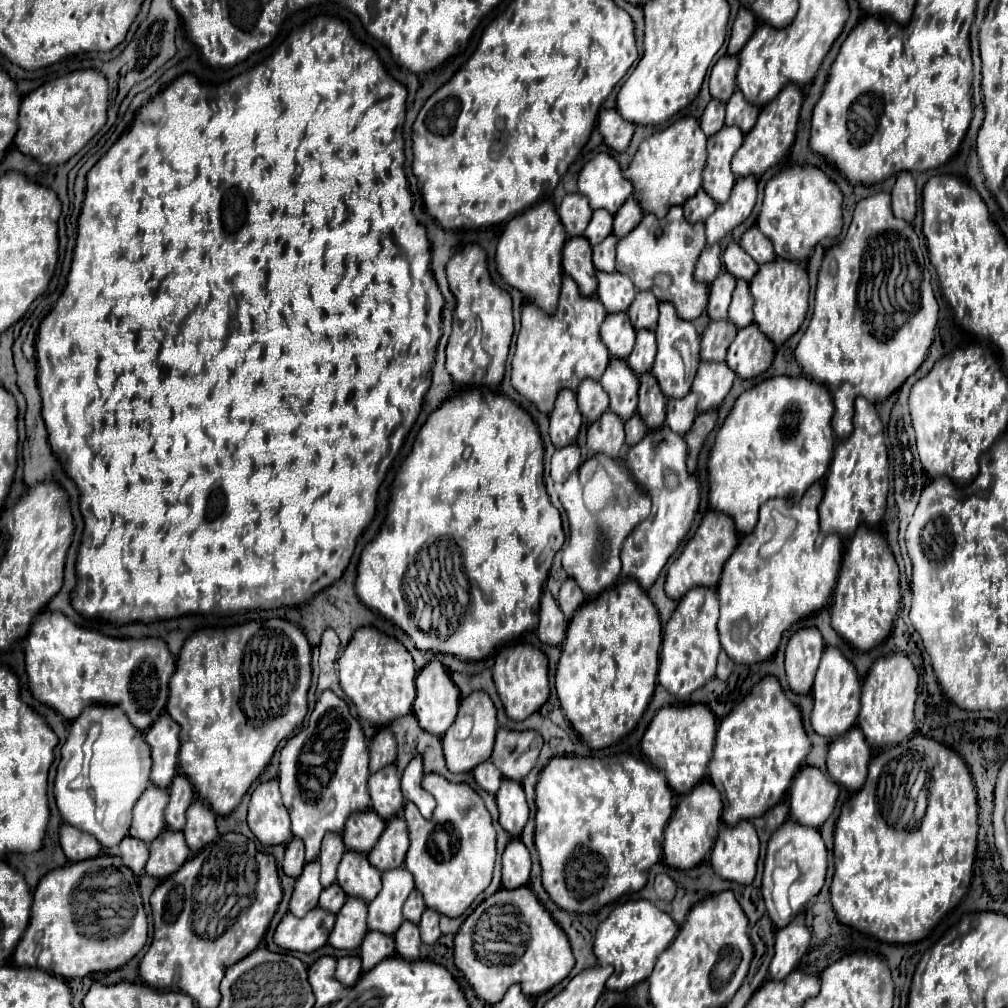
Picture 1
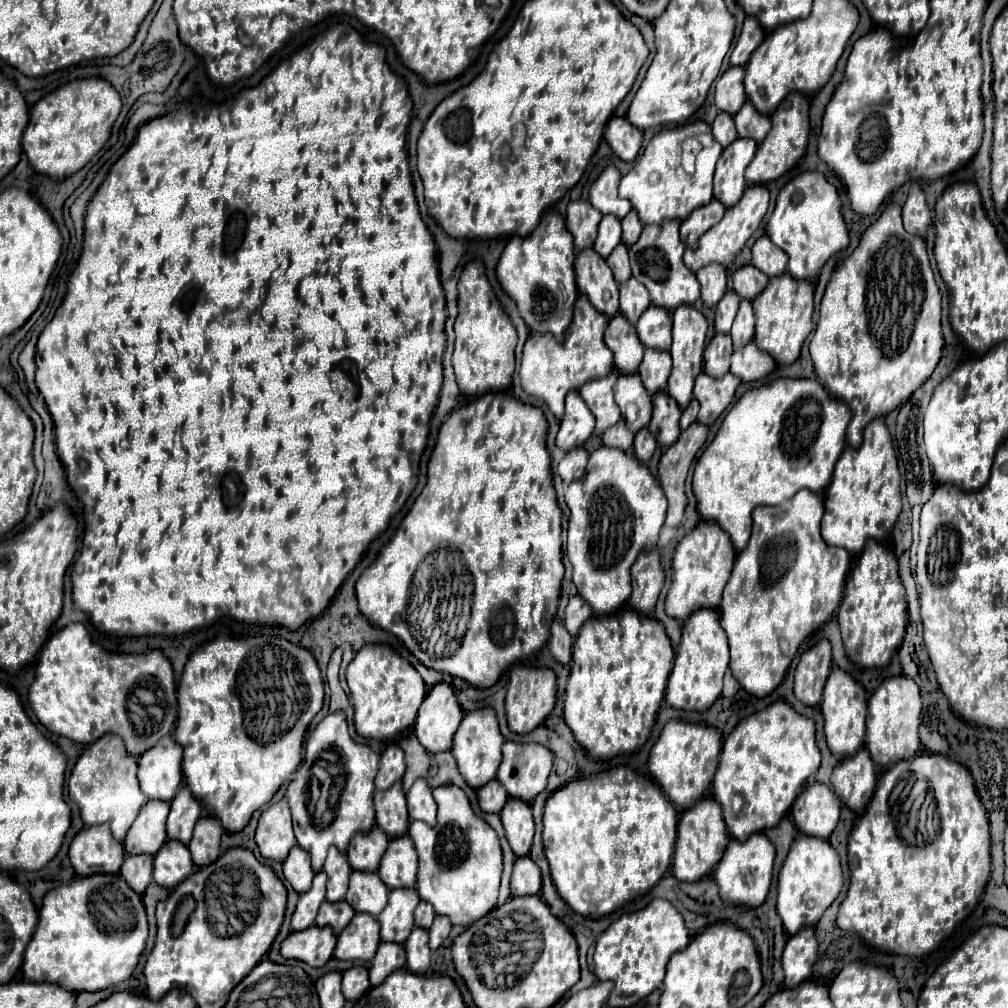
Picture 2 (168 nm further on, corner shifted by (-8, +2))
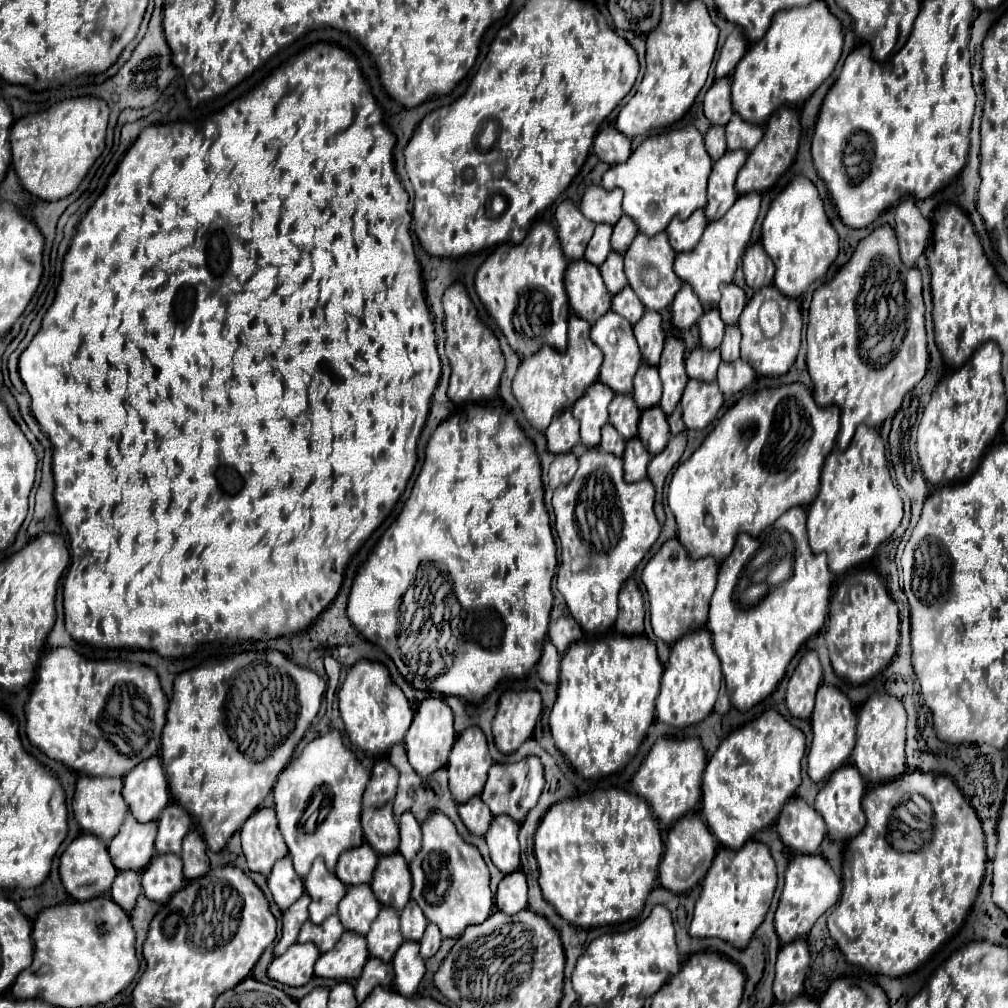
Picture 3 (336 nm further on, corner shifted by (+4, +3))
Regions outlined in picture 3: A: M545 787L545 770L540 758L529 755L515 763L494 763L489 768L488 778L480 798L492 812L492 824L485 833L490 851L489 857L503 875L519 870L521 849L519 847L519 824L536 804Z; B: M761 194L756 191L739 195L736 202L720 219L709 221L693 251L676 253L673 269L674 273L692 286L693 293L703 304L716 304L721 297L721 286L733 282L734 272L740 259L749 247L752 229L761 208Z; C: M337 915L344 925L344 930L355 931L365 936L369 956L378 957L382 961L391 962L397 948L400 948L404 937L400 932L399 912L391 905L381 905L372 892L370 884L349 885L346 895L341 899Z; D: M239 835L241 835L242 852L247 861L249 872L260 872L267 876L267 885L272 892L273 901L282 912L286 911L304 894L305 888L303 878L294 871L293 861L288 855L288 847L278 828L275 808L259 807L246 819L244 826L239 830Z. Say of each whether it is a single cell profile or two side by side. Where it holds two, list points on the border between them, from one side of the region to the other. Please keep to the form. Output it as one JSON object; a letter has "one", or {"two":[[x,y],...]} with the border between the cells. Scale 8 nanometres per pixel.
{"A":{"two":[[493,816],[495,814],[507,814],[518,824]]},"B":"one","C":{"two":[[381,905],[375,920],[365,935]]},"D":{"two":[[287,855],[285,854],[278,858],[267,875]]}}

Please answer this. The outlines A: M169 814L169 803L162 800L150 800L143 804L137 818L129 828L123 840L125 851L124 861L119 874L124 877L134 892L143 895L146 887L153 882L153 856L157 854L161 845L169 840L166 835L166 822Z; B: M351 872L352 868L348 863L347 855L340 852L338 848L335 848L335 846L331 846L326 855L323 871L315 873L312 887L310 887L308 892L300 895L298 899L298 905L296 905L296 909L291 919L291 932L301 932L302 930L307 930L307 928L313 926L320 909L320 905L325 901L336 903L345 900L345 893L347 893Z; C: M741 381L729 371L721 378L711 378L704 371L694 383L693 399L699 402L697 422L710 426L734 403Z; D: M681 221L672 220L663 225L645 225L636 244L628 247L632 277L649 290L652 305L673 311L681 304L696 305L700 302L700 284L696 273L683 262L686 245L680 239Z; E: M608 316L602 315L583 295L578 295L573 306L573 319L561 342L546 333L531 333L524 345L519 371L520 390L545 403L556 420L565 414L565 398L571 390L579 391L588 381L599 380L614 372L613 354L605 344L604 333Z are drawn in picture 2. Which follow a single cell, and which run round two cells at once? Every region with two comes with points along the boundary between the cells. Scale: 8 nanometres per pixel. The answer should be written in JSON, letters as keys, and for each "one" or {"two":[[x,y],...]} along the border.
{"A":{"two":[[125,854],[146,853],[152,857]]},"B":{"two":[[323,870],[326,875],[325,900]]},"C":"one","D":"one","E":"one"}

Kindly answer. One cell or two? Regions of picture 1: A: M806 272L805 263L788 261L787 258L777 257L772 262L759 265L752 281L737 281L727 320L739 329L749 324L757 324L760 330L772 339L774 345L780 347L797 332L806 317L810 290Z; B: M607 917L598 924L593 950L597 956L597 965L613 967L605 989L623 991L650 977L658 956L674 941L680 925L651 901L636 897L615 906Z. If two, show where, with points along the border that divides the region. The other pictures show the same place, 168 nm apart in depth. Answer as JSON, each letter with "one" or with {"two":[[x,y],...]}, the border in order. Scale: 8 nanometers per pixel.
{"A":{"two":[[749,281],[752,302],[753,322]]},"B":"one"}

